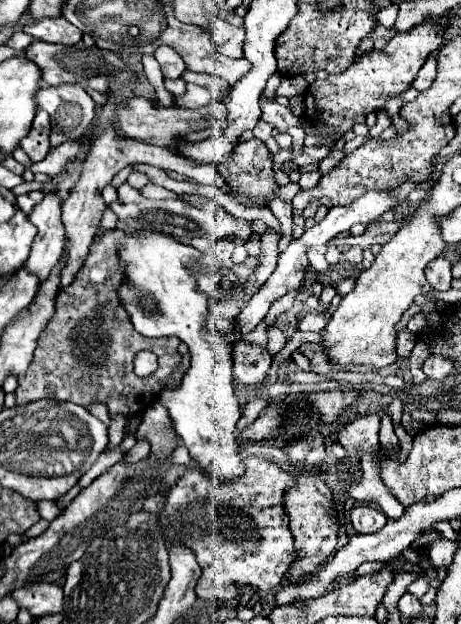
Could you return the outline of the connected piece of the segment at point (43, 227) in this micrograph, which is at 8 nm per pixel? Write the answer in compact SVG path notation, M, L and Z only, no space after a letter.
M56 193L44 195L44 199L30 213L30 221L38 227L38 233L32 243L28 267L36 267L36 271L40 271L40 281L44 281L44 275L52 271L52 263L56 263L64 251L66 233L60 217L62 199Z

